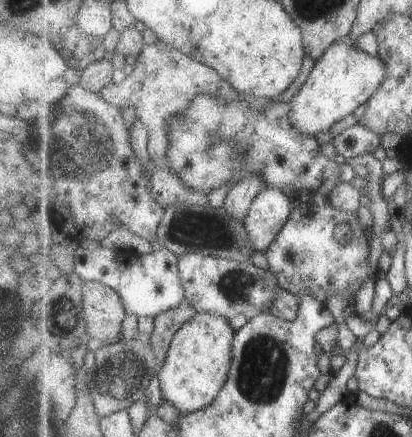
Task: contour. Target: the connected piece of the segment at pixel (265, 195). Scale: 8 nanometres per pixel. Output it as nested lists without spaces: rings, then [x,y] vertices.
[[[276,186],[266,187],[266,190],[254,199],[244,221],[256,251],[266,255],[290,220],[292,211],[292,199]]]

